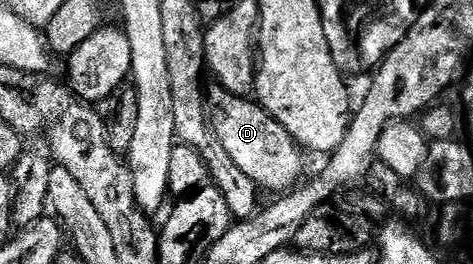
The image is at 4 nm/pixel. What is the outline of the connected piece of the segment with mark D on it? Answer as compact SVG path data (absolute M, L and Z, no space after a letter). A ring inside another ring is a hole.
M214 86L208 92L208 119L214 140L224 146L228 158L232 158L259 189L267 188L273 194L282 194L299 183L303 155L300 146L290 137L288 130L272 118L272 114L263 110L261 104Z

